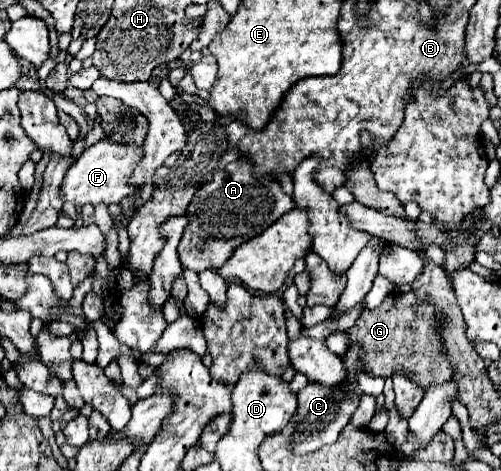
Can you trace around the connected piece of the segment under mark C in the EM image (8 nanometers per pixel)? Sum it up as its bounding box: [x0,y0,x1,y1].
[292,346,364,454]

